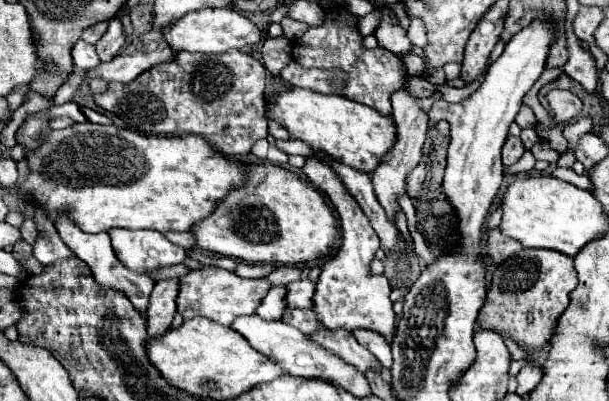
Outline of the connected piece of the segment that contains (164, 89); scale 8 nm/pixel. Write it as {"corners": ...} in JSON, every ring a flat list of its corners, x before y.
{"corners":[[228,51,226,55,194,55,194,53,178,53,174,63,162,63,142,73,130,83,110,83,104,93,96,93,94,101,98,107,116,113,130,129,136,129,146,135,200,135,214,149,224,155,246,155,258,139,268,135,268,119,266,119,266,99,264,99,264,65,240,51]]}

